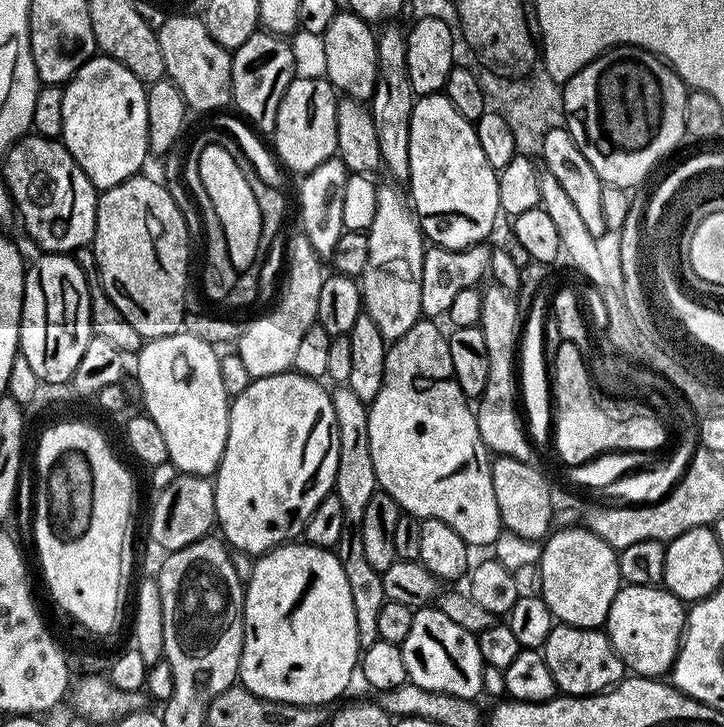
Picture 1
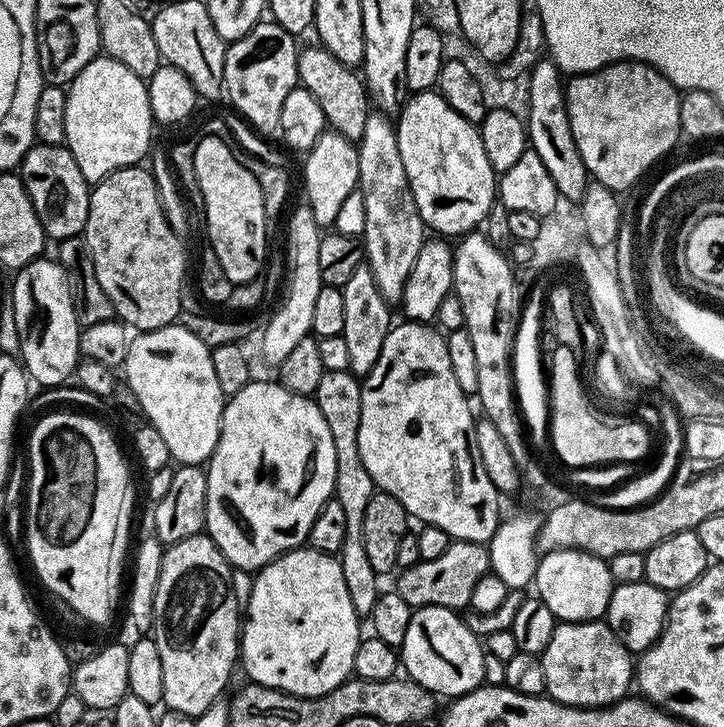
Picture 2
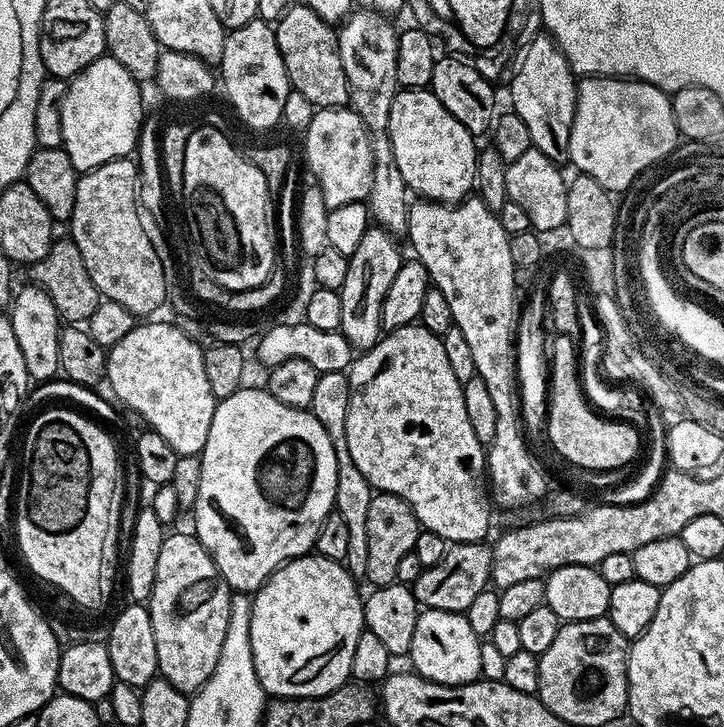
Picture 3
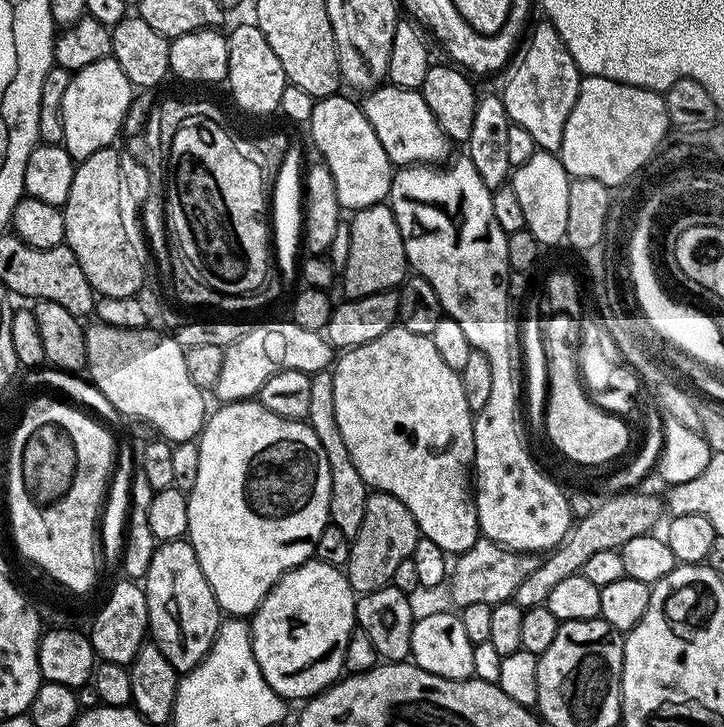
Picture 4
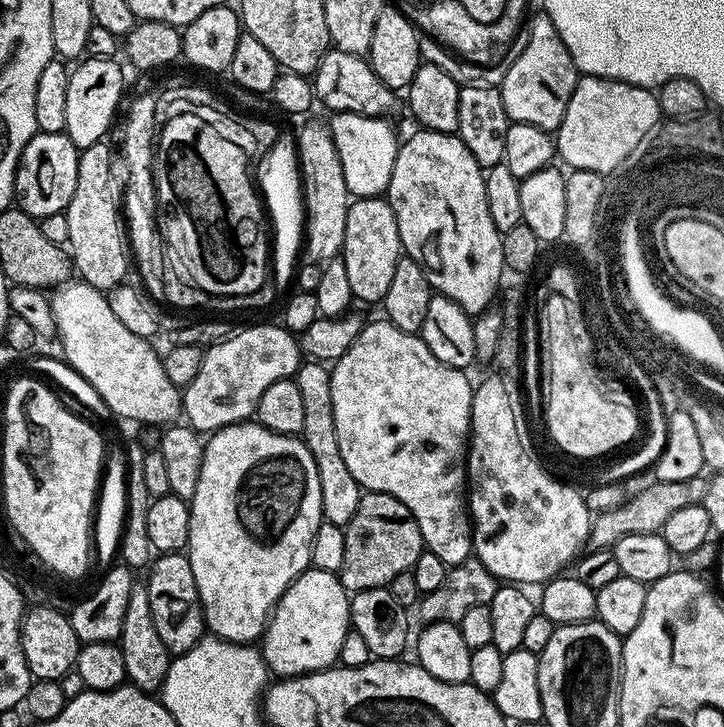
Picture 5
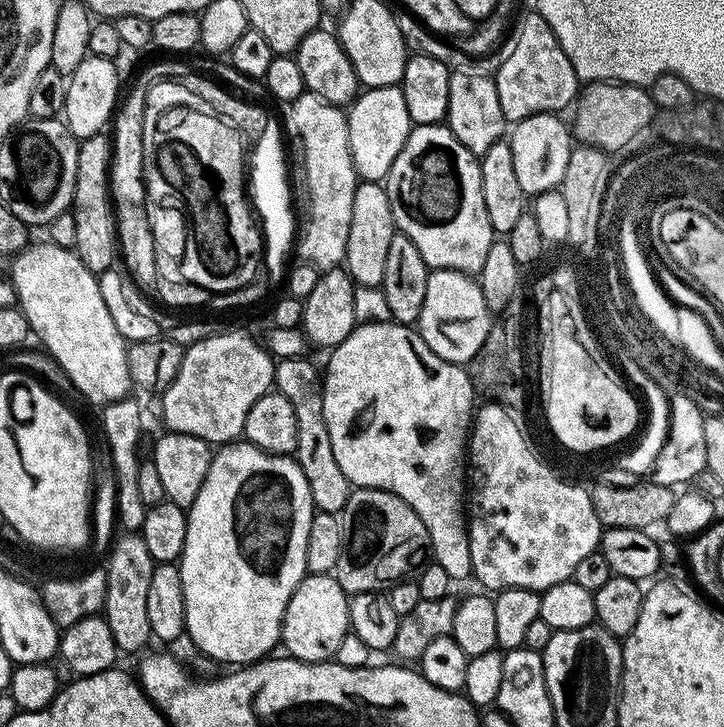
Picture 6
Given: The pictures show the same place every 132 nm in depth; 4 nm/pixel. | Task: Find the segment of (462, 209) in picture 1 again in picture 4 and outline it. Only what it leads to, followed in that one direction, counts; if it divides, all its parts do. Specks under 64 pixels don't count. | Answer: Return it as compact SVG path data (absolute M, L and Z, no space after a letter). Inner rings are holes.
M391 86L373 88L363 97L362 107L370 126L374 126L374 134L378 134L378 142L382 142L382 150L386 150L393 165L436 166L449 159L448 151L454 148L453 141L448 139L442 126L438 126L438 118L430 114L430 106L426 106L424 95L419 90Z

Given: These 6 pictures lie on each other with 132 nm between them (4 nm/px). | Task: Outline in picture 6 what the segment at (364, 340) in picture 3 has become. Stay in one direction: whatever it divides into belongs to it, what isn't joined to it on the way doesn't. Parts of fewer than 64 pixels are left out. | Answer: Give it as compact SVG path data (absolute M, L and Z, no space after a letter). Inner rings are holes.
M360 182L354 190L354 210L350 210L350 238L346 238L343 267L357 285L379 288L382 274L386 274L386 258L390 251L390 238L398 234L394 214L390 210L388 189L380 182Z

